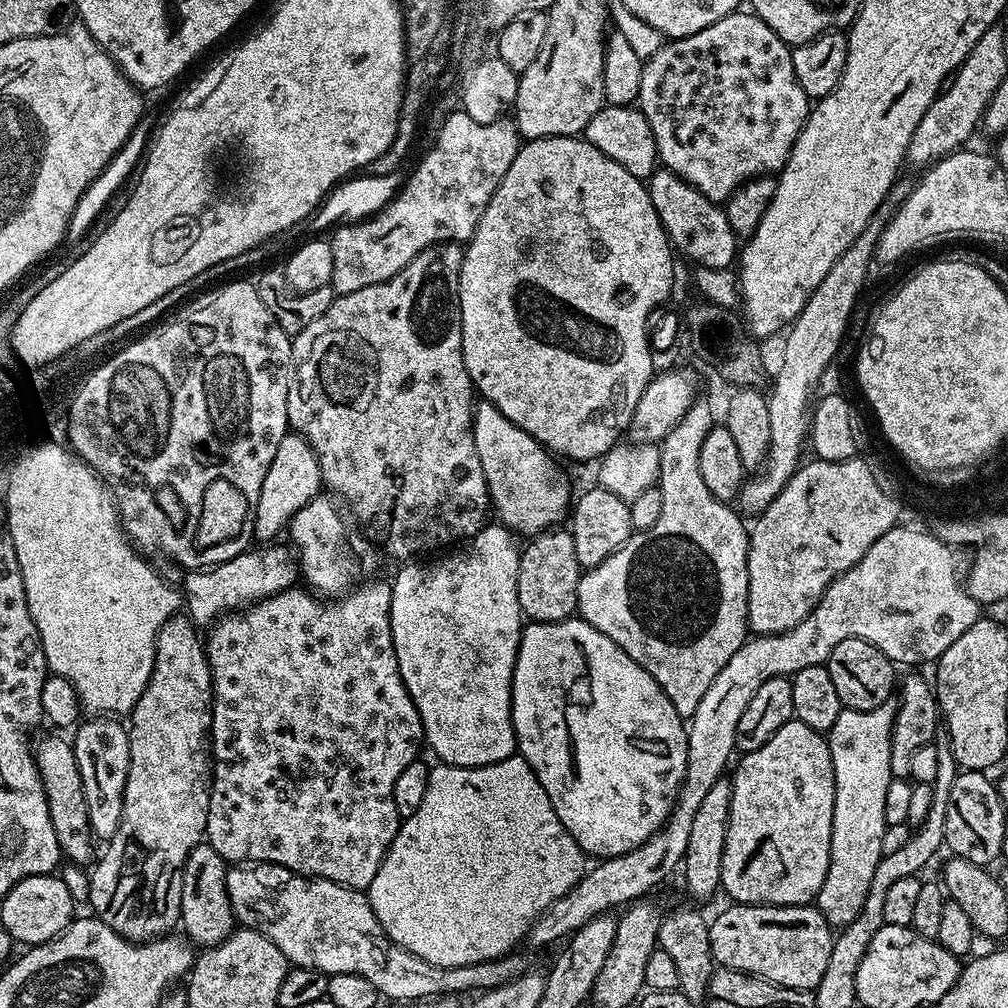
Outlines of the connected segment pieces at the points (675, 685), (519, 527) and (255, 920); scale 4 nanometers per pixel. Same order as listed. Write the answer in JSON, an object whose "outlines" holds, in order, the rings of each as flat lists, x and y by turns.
{"outlines":[[[703,398,697,399,688,407,684,417,674,426,674,430,670,430,670,434,666,434,658,444,660,449,658,487,662,494,662,515,659,516,658,522,654,522,650,530,633,531,628,541,617,552,610,554,610,558,606,558,598,566,587,569,578,582,576,612,579,619,594,626,594,630,606,634,610,642,614,642,626,654,630,654,630,658,634,658,634,662,638,662,638,666,642,666,642,670,646,670,650,678,654,678,654,682,662,686,666,698,674,702,674,710,678,710,678,714,685,718,691,718,694,710,698,710,698,702,702,702,706,690,710,690,710,682,718,678,718,670,722,670,722,666,726,666,726,662,734,658,736,651,750,636,748,627,748,538,750,532,746,524,744,528,743,522,740,521,741,513,731,503,714,498,710,490,706,490,706,482,702,482,702,470,698,470,698,450,702,450,702,438,706,438,706,434,713,427,711,406]],[[480,402,472,410,474,446,478,450,478,462,482,462,484,477,488,483,491,507,498,515,499,523,509,528,517,537,531,538,539,532,555,528,569,515,570,496,568,484,556,469,557,461,547,448,533,436,526,434,498,406]],[[252,864,251,866,232,866,228,868,228,877,226,878,226,890,230,898,232,906,232,915,243,927,252,928,258,934,262,934,266,938,270,938,270,942,274,942,274,946,278,946,278,950,282,950,282,954,287,958,289,965,298,968,312,968,316,972,322,972,327,977,337,976,338,974,358,974,362,978,366,978,366,982,370,982,370,986,374,986,374,990,380,992,381,997,387,1000,409,1000,415,1002,418,1000,426,1000,447,994,460,994,456,992,472,992,471,994,479,994,488,992,492,988,498,986,506,986,506,982,514,982,518,978,522,978,528,972,533,971,537,967,536,960,531,951,514,950,506,956,500,956,496,960,487,960,486,962,478,962,470,966,454,966,447,968,446,966,434,966,430,962,426,962,422,958,418,958,418,954,408,952,402,946,395,944,386,934,386,930,382,930,382,926,378,922,378,918,374,914,374,910,370,906,367,895,359,888,347,888,341,884,335,884,332,880,317,880,301,876,298,872,291,872,286,866,278,866,277,864]]]}

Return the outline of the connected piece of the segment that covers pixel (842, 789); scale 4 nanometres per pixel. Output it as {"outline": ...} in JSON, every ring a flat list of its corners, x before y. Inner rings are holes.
{"outline":[[889,702,874,710,850,710,844,708,838,714,838,722,826,733,830,758,834,766,834,818,832,819,832,841,830,842,830,866,824,879,822,890,816,896,814,906,826,918,834,930,845,928,862,910,866,894,870,894,870,882,874,879,874,870,885,851,884,832,886,825,886,786,890,786,893,774,890,770,890,738,896,721,896,704]]}

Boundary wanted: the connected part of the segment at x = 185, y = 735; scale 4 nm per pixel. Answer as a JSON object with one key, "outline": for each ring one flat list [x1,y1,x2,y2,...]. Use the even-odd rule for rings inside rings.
{"outline":[[177,614,158,630,156,639,156,657,152,667,152,681,142,690,142,698,132,708,130,719,132,724,127,725,128,741,130,742,130,770,126,774,126,790,122,802,122,818,118,822,118,830,107,841,104,857,95,861,90,872,90,894,87,903,92,904,95,919,102,921,110,930,114,930,122,938,133,942,156,940,159,936,169,935,172,927,180,924,180,903,182,902,182,874,186,866,186,858,190,850,205,839,208,831,208,807,210,806,210,794,212,793,212,769,214,761,210,751,210,733,212,730,212,671,208,665,208,653,202,636,199,636,197,625,188,619,187,615]]}

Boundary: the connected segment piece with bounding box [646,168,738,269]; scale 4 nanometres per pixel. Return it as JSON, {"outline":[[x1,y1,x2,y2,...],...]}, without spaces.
{"outline":[[665,168,656,169,646,183,659,220,679,253,681,251,695,265,712,269,729,269,733,265,738,254,738,238,719,203,706,198,680,176]]}

